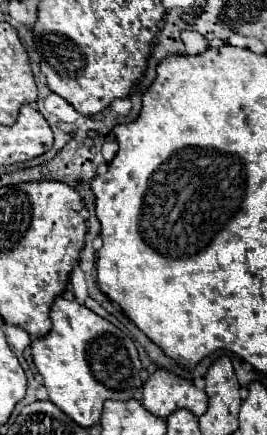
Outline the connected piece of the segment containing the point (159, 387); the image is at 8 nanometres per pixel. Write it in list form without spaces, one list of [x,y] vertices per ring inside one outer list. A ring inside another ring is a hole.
[[[156,368],[142,386],[142,406],[152,414],[166,418],[178,408],[200,416],[208,408],[208,396],[190,380],[184,380],[166,368]]]

